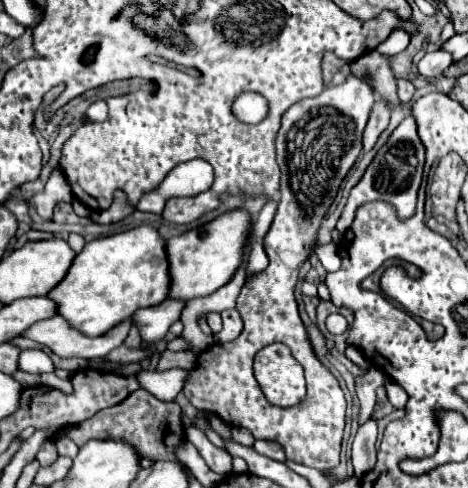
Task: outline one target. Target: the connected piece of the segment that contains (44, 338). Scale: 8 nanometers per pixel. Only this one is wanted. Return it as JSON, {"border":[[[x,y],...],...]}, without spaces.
{"border":[[[57,314],[47,320],[35,322],[31,328],[23,332],[25,338],[35,340],[43,346],[47,346],[51,352],[55,352],[61,358],[101,358],[107,356],[113,348],[121,346],[125,336],[129,334],[131,320],[125,320],[125,324],[117,324],[117,328],[111,328],[105,332],[105,336],[87,338],[81,332],[69,328],[69,324]]]}

